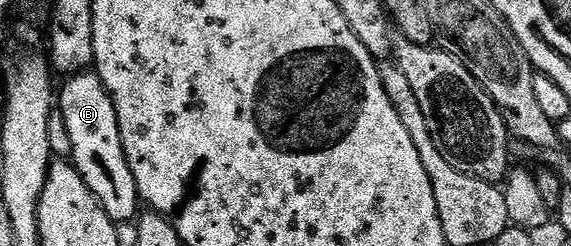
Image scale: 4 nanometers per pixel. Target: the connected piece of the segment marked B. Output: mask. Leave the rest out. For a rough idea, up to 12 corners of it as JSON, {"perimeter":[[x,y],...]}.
{"perimeter":[[92,70],[69,76],[58,111],[71,163],[113,222],[142,204],[118,114]]}

